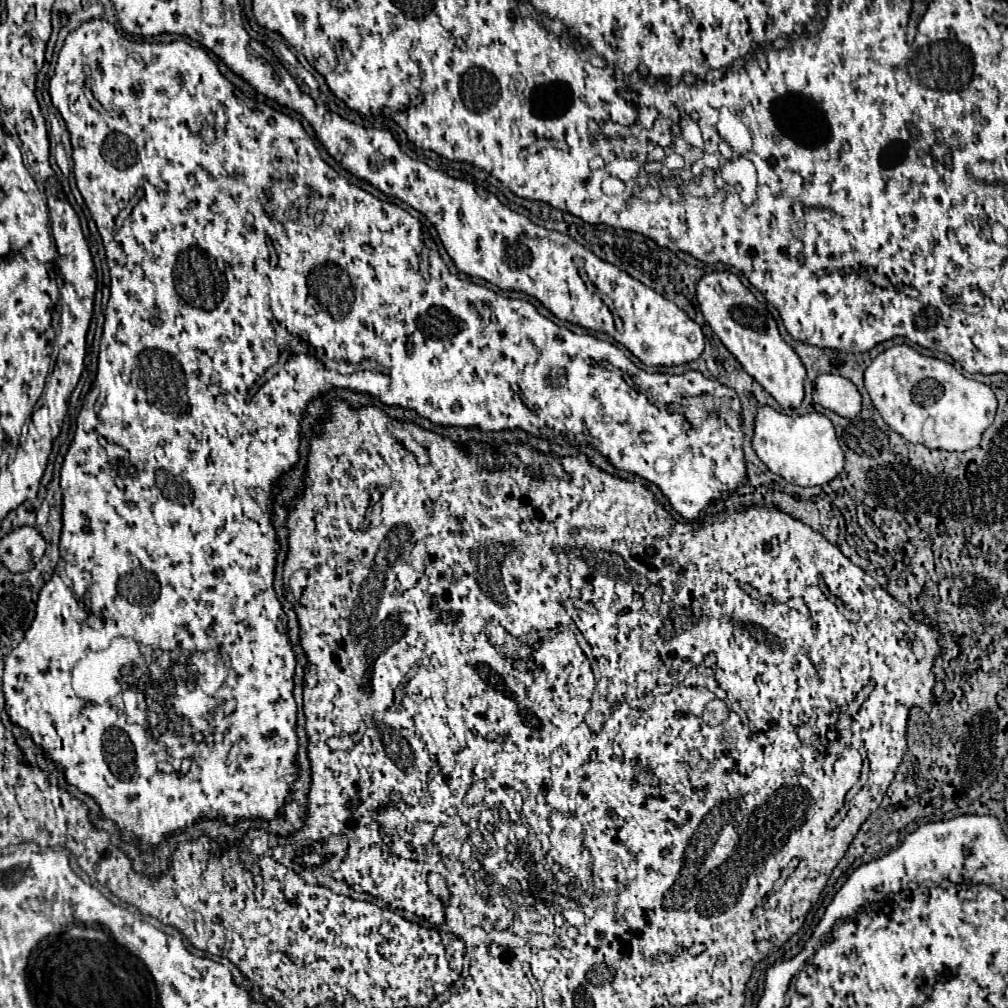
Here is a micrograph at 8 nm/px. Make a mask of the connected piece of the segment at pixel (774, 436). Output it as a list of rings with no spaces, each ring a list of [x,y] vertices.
[[[760,407],[756,415],[756,427],[754,427],[754,439],[752,439],[756,455],[762,459],[762,463],[776,475],[784,477],[788,483],[800,485],[800,487],[814,487],[814,485],[826,485],[830,483],[840,471],[844,469],[844,453],[840,449],[834,425],[828,417],[820,413],[808,413],[808,415],[782,415],[772,407]]]

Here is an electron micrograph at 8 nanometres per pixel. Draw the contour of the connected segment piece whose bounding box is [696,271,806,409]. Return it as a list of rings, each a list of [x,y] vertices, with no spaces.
[[[714,271],[704,275],[696,285],[696,297],[708,325],[726,345],[726,349],[740,361],[746,373],[752,375],[782,409],[800,407],[804,399],[806,369],[796,351],[780,337],[778,325],[768,313],[766,305],[760,303],[730,271]]]

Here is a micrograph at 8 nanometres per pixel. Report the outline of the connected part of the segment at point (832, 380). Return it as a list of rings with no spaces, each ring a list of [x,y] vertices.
[[[818,375],[814,383],[814,401],[840,417],[856,417],[862,409],[862,397],[856,385],[842,375]]]

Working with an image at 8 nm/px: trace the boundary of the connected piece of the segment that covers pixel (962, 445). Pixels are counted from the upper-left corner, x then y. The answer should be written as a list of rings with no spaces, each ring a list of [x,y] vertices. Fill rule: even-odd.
[[[894,345],[892,349],[880,353],[864,371],[864,387],[870,393],[870,399],[882,419],[898,435],[902,435],[910,443],[920,443],[928,449],[968,451],[976,447],[982,433],[992,425],[996,415],[996,397],[988,385],[964,377],[952,363],[920,355],[910,345]]]

